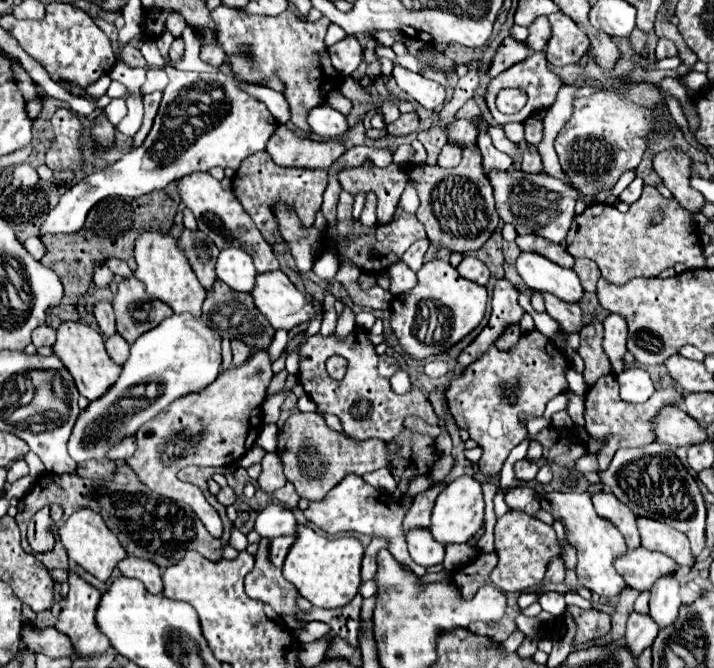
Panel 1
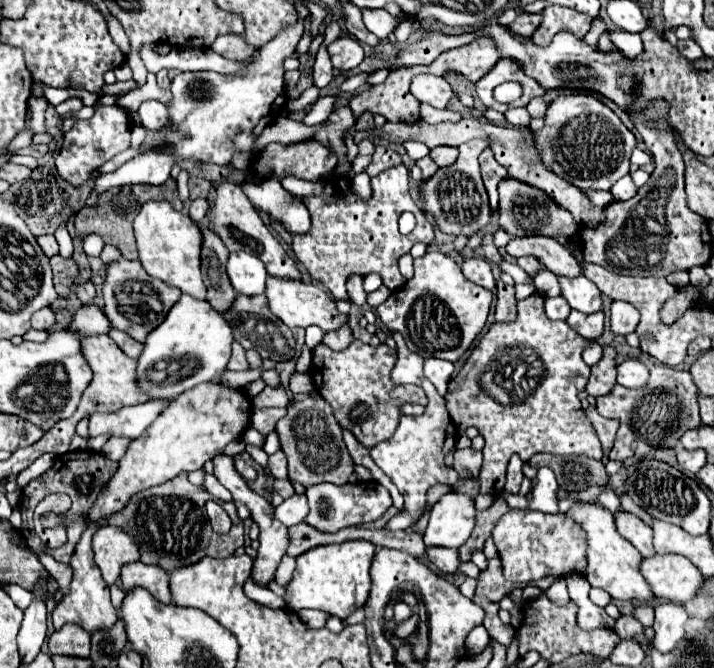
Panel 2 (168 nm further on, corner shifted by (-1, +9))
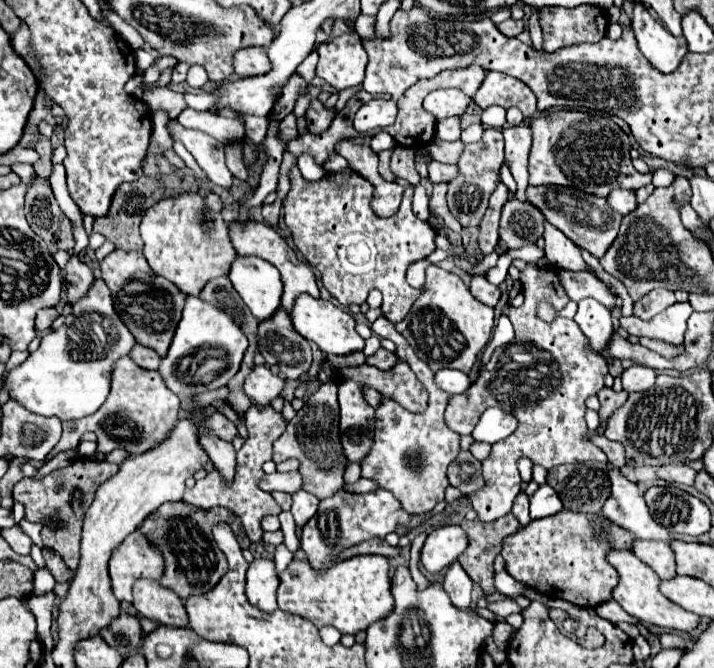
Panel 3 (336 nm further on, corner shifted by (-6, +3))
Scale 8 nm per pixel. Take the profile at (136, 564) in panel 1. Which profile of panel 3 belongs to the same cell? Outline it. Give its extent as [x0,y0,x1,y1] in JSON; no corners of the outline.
[134,580,188,628]

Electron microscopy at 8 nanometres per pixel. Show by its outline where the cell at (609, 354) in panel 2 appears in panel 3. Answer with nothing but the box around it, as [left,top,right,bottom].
[598,388,628,434]

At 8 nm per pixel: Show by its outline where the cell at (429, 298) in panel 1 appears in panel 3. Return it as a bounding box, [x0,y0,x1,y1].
[396,266,494,374]

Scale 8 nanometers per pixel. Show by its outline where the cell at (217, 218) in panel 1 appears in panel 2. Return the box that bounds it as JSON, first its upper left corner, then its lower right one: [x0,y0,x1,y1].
[209,182,301,278]

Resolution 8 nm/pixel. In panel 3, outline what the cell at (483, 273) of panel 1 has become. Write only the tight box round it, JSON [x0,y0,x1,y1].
[470,276,502,308]

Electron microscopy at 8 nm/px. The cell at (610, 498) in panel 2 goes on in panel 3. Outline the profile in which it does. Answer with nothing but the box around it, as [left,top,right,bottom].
[602,464,676,544]

